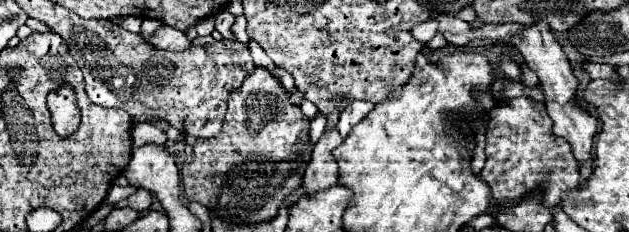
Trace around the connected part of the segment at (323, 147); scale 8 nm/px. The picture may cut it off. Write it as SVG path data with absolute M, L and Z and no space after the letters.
M327 128L319 142L315 144L315 152L311 158L311 164L307 166L307 172L303 176L301 188L305 190L303 196L313 196L321 190L329 190L331 186L339 184L339 166L331 154L335 146L339 146L343 138L337 134L335 128Z

